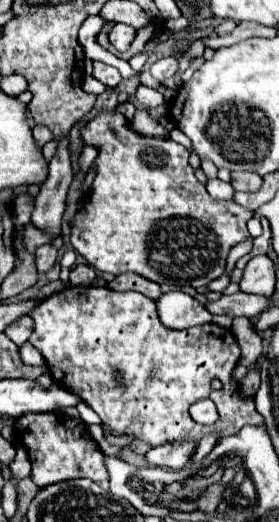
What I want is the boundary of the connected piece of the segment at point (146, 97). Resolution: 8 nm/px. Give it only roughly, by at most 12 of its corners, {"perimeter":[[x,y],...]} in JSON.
{"perimeter":[[138,86],[136,98],[146,108],[156,108],[164,102],[158,90]]}

